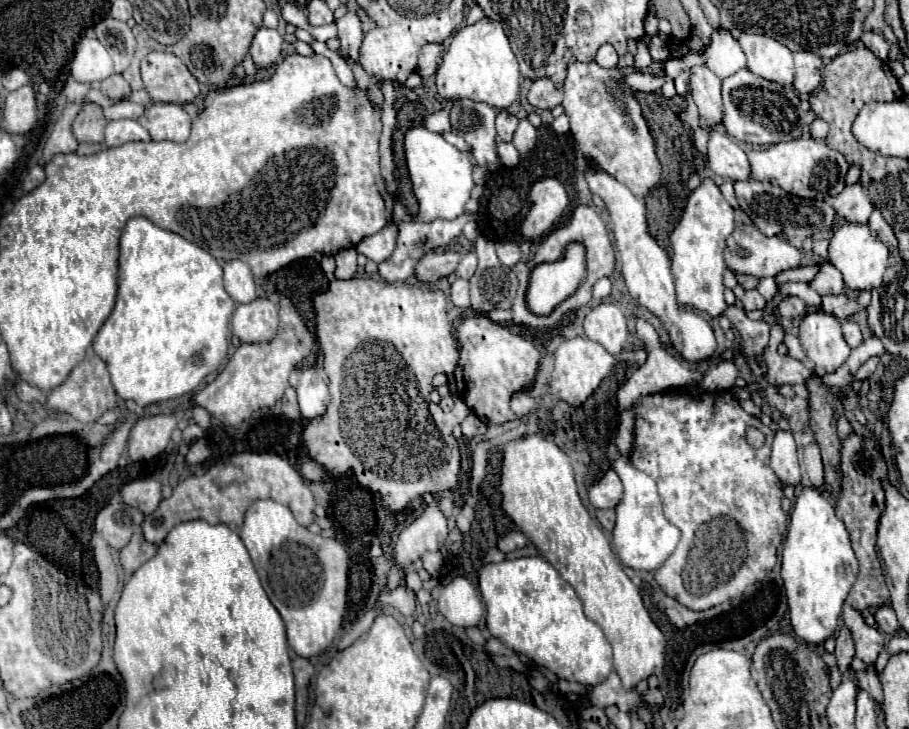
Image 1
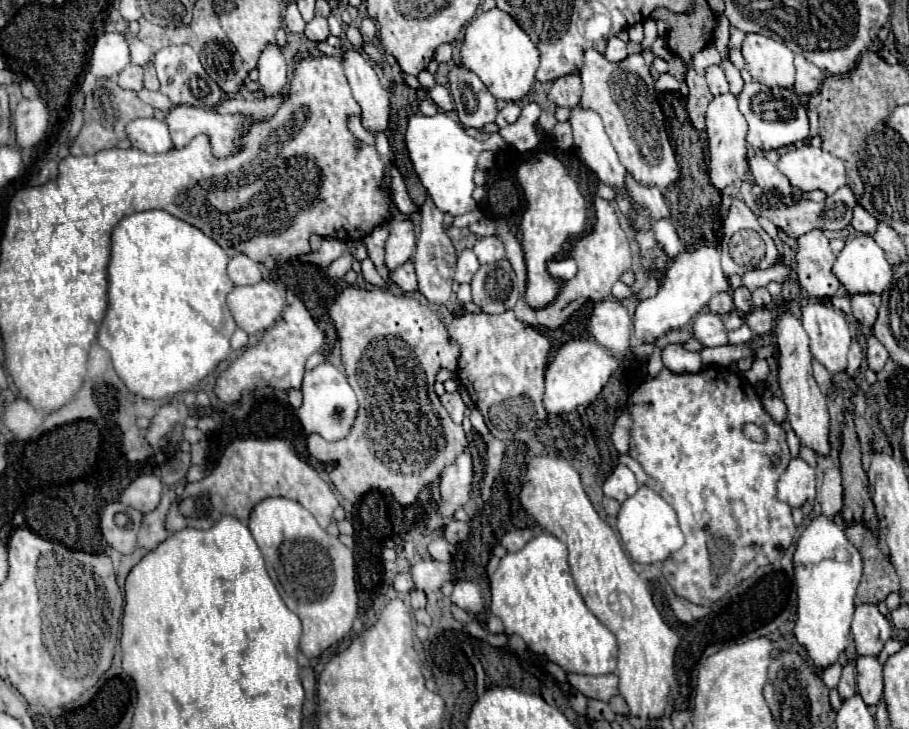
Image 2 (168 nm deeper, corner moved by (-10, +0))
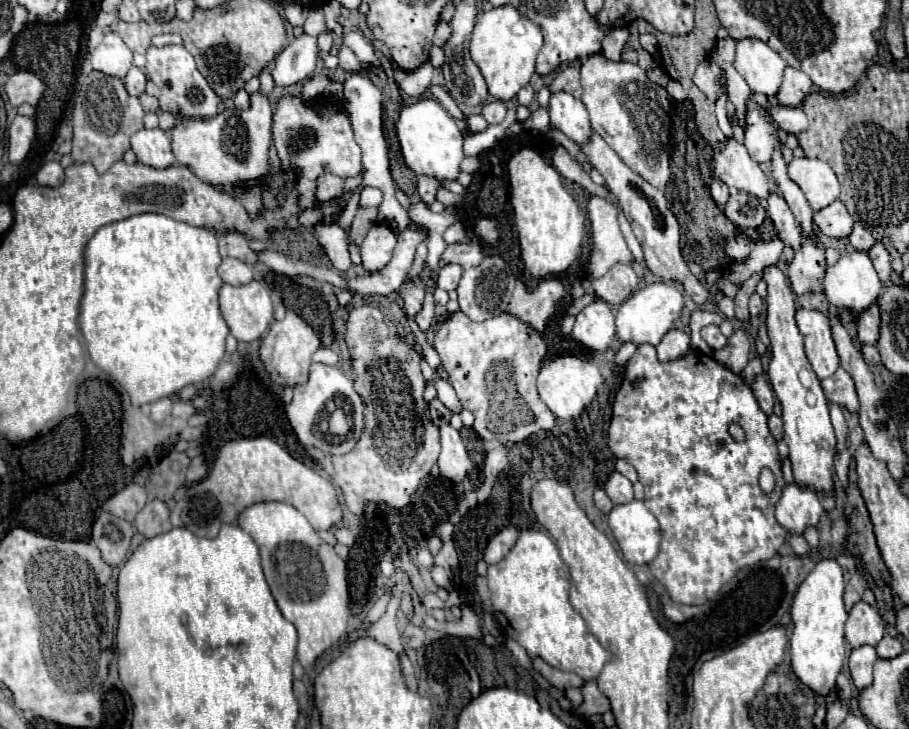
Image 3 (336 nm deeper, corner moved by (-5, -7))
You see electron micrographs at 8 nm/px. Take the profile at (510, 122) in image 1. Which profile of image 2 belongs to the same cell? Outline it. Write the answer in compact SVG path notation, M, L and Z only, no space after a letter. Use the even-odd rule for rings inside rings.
M506 103L500 111L498 111L498 117L496 117L496 125L498 127L504 127L508 123L514 123L520 115L520 105L518 103Z

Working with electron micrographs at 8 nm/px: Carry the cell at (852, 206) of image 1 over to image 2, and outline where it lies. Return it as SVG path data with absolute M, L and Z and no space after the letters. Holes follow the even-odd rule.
M856 205L856 207L854 207L854 219L852 219L850 225L852 225L856 231L860 231L860 233L872 235L874 229L876 229L876 225L878 225L878 221L876 221L868 211L864 211L860 205Z

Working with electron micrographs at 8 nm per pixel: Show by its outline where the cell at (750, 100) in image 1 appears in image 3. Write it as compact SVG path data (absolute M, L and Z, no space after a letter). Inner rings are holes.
M755 108L747 112L747 126L745 126L745 146L749 150L749 156L763 164L769 162L777 140L775 136L779 136L779 130L775 126L775 122L771 120L771 114L767 110Z

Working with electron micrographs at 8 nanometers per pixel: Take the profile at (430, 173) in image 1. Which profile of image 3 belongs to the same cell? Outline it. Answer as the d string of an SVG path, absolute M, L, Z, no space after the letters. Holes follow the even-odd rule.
M421 98L401 110L397 122L397 138L401 144L401 152L405 164L417 176L433 176L439 184L445 180L457 180L461 174L461 162L465 158L463 152L463 134L455 122L455 118L431 98Z

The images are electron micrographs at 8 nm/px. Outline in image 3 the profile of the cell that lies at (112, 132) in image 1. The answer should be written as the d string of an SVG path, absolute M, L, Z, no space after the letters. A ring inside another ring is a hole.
M143 128L131 136L131 150L141 164L153 168L167 168L175 164L171 140L161 128Z

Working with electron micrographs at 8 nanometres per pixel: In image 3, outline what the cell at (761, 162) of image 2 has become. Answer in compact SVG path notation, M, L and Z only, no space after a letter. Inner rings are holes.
M769 192L769 198L767 198L767 212L769 212L769 218L773 220L777 232L779 232L779 238L793 246L793 248L799 248L803 244L803 236L801 236L801 230L789 210L789 206L785 204L783 196L777 194L777 192Z

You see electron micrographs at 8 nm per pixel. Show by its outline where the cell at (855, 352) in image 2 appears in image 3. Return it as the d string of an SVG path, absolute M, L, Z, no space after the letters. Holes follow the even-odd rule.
M839 368L833 376L825 378L821 382L823 390L825 390L825 396L827 400L833 400L845 408L849 408L851 412L857 412L859 410L859 400L857 400L857 392L855 392L855 382L853 378L843 370Z

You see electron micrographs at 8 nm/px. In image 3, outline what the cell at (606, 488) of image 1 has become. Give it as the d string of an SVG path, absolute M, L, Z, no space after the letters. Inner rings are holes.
M613 472L609 476L609 480L605 482L605 492L607 492L607 496L609 496L609 500L613 504L627 504L627 502L633 500L633 486L631 486L631 482L619 472Z

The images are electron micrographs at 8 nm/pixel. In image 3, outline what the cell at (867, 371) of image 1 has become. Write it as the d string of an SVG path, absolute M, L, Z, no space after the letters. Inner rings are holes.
M861 344L861 346L859 346L859 350L861 350L861 354L863 354L863 358L865 358L865 362L867 362L867 364L875 366L875 364L879 364L879 362L881 362L879 352L877 352L877 348L875 348L875 346L871 346L871 344Z

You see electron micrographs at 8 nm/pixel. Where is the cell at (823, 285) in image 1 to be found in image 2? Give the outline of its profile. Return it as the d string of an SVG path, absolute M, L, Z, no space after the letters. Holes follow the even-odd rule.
M812 229L798 237L796 249L796 279L810 297L824 299L836 295L840 281L832 275L836 257L830 251L828 237L820 229Z

